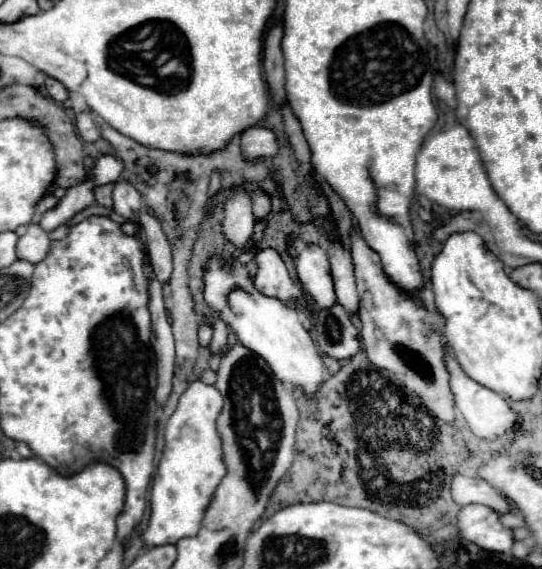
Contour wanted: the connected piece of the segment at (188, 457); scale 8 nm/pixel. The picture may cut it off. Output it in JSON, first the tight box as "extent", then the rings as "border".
{"extent":[143,381,227,545],"border":[[[193,381],[181,395],[177,411],[165,427],[165,449],[159,461],[151,487],[151,519],[143,533],[145,545],[177,543],[183,537],[193,537],[201,529],[207,505],[213,499],[215,487],[221,483],[227,467],[223,467],[223,449],[217,431],[217,417],[223,409],[223,397],[213,385]]]}

